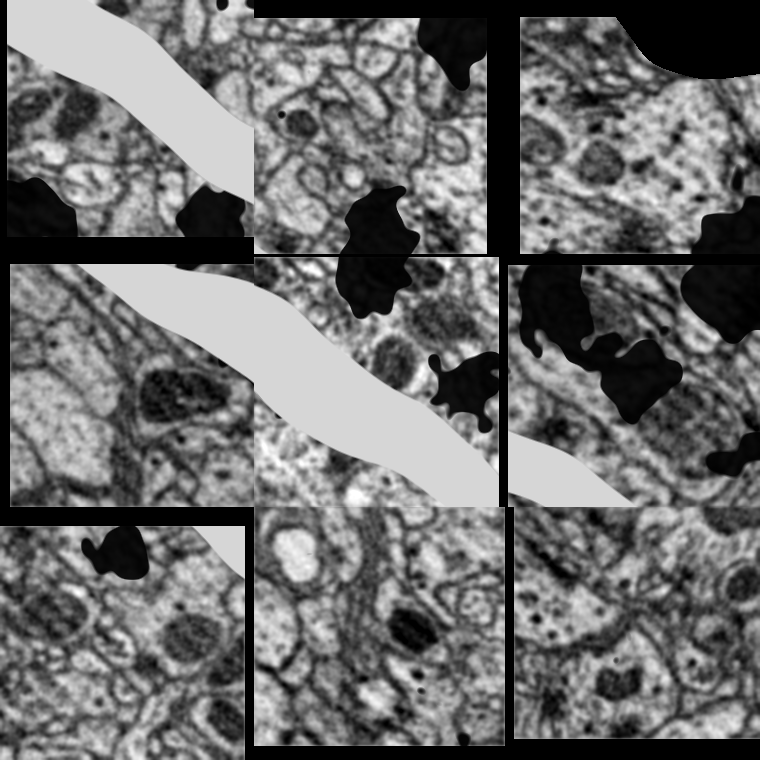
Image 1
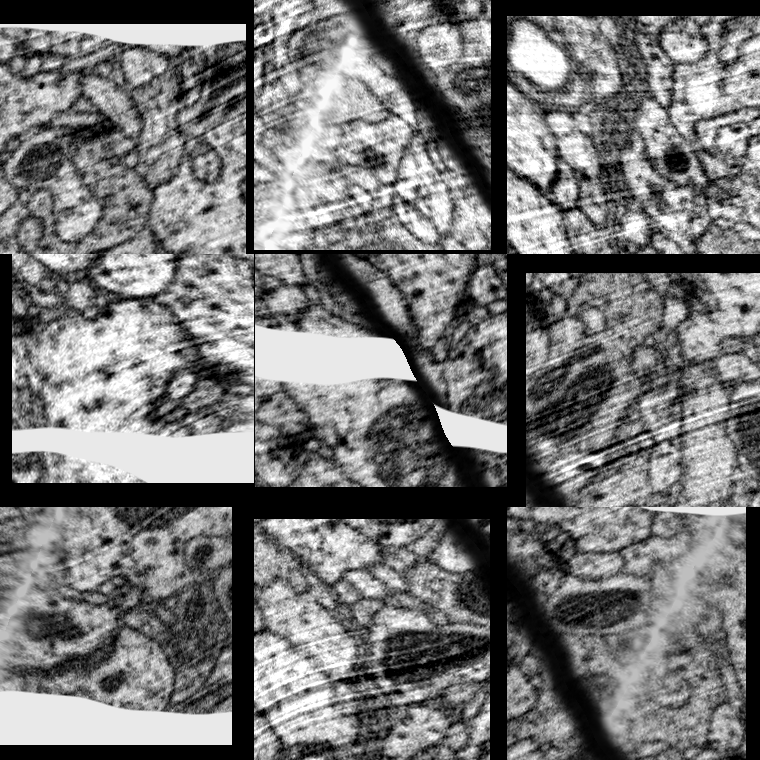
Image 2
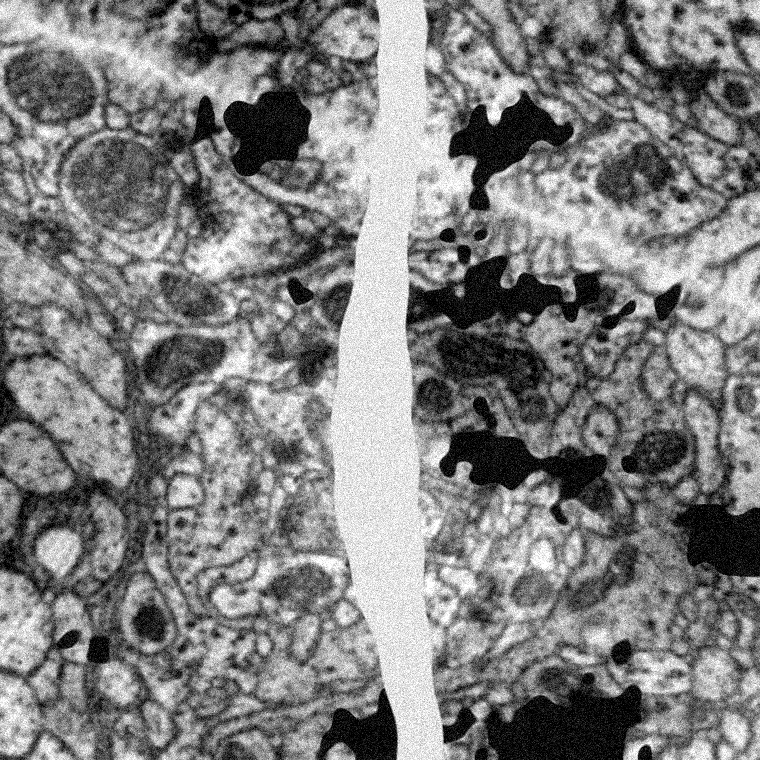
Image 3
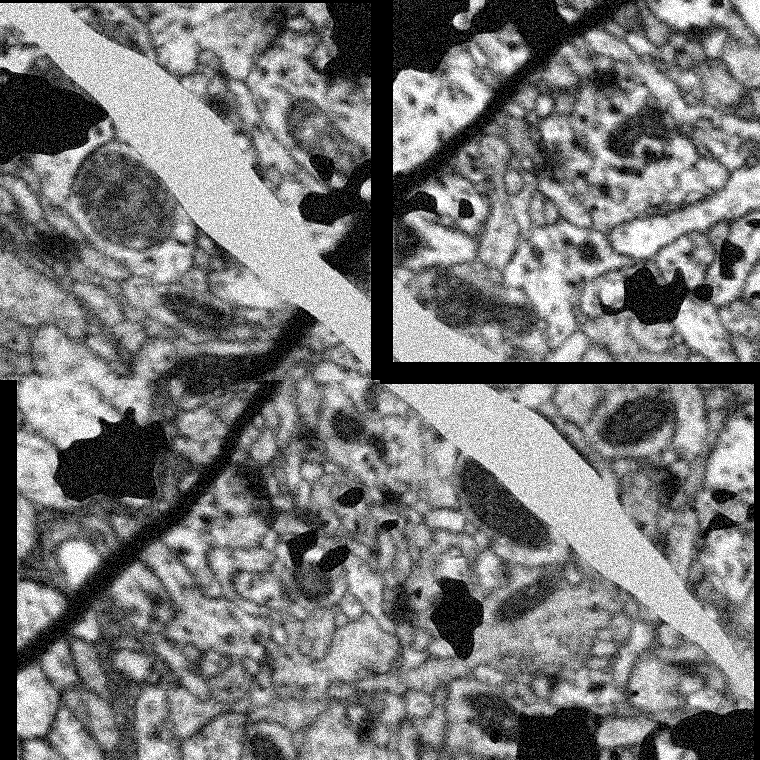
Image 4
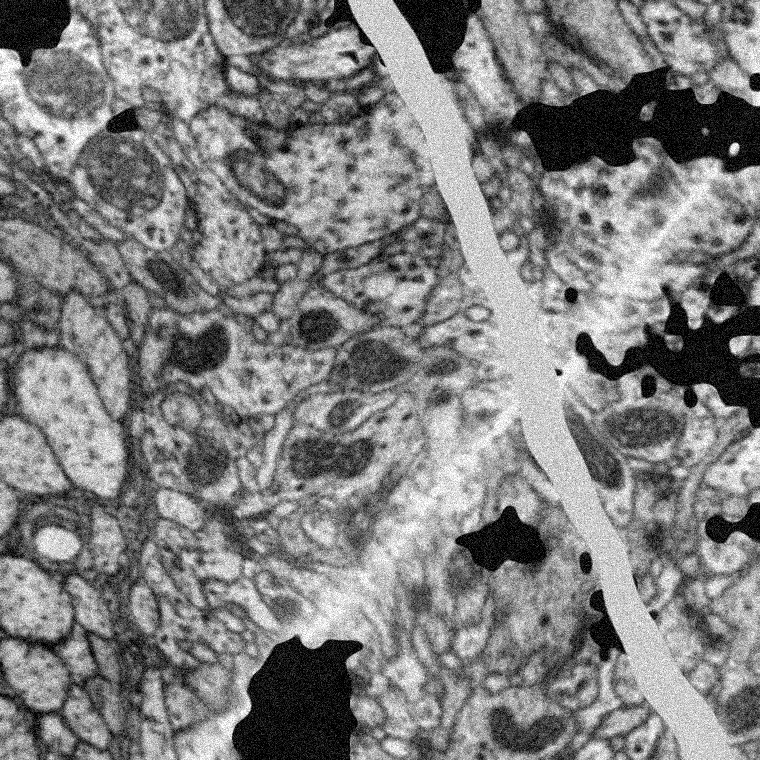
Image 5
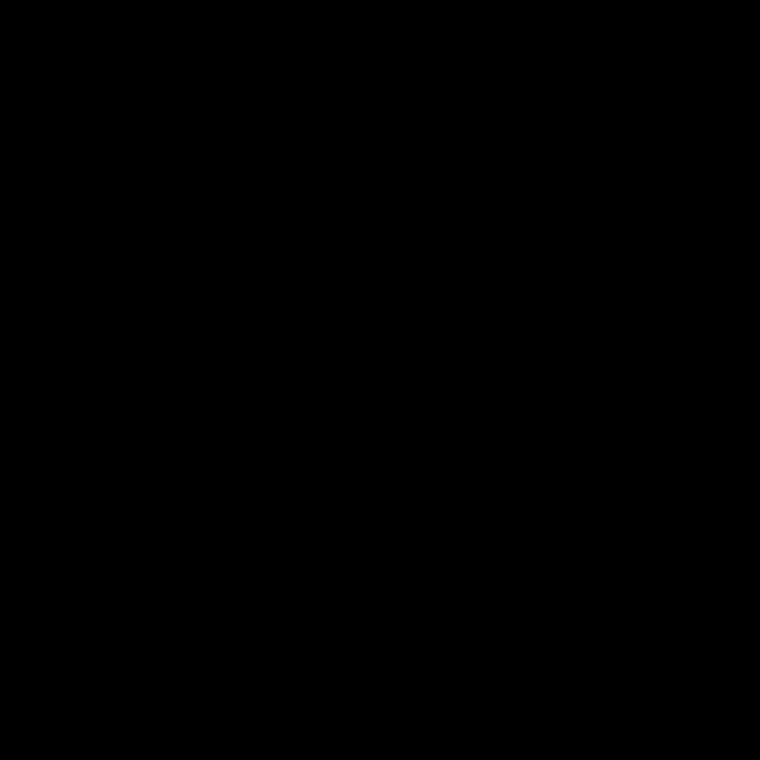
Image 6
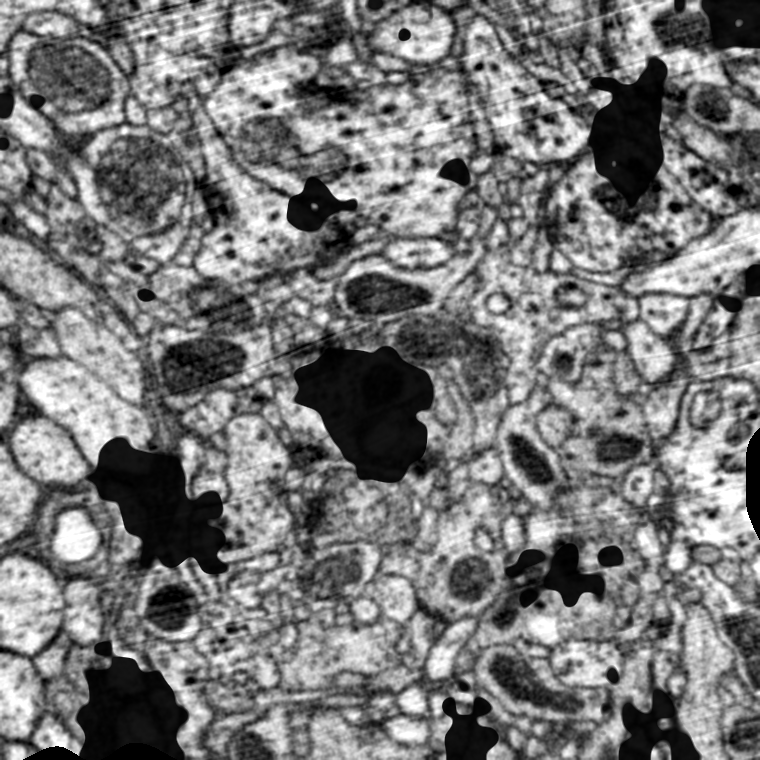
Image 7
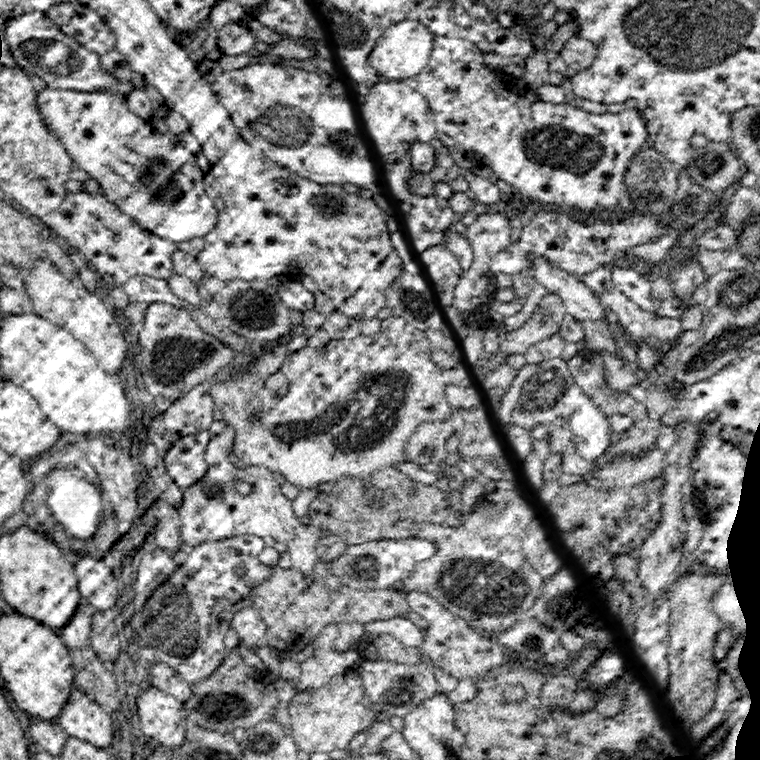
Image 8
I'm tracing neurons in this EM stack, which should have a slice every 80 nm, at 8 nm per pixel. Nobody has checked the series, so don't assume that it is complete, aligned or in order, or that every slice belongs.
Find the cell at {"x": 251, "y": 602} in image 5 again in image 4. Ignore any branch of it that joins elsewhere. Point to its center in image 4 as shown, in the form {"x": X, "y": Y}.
{"x": 226, "y": 563}

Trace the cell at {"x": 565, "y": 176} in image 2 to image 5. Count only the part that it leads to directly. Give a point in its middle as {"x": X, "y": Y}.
{"x": 75, "y": 651}

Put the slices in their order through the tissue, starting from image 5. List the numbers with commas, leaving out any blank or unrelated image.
5, 4, 3, 7, 1, 2, 8

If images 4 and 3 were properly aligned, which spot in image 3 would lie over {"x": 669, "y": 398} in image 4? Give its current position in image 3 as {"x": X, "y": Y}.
{"x": 686, "y": 432}

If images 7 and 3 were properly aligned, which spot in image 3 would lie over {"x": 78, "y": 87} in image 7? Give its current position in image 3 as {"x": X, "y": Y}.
{"x": 54, "y": 94}

